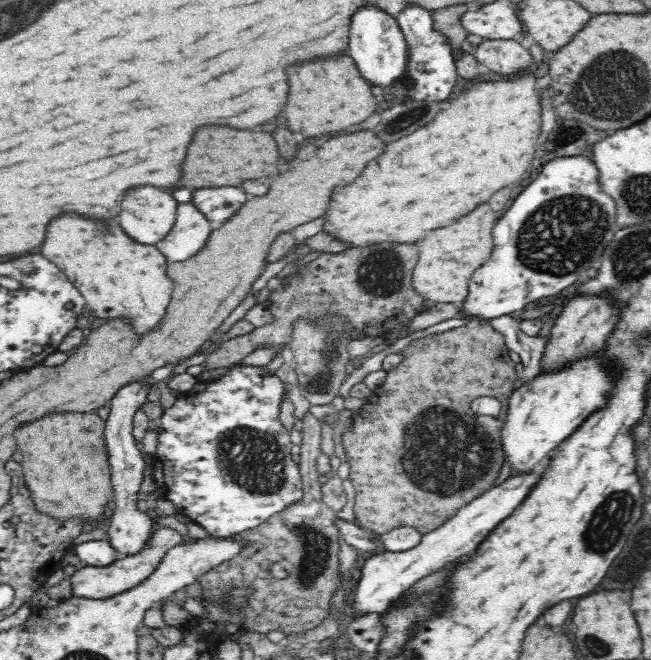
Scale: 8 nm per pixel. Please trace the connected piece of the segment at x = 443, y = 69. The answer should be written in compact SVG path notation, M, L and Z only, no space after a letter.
M406 8L398 16L400 30L404 35L407 50L406 96L414 102L444 102L448 100L458 86L457 64L454 60L452 45L444 33L434 29L430 12L420 8Z

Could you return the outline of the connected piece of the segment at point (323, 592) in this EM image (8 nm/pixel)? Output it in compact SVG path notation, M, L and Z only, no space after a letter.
M310 412L304 414L303 438L300 449L299 469L303 482L303 495L298 502L290 505L281 513L275 514L268 522L263 522L256 528L246 533L230 536L236 539L248 539L250 546L236 554L232 560L222 562L220 566L213 568L211 572L204 574L198 582L202 585L204 595L210 599L216 599L223 591L231 586L244 585L254 589L253 600L245 609L248 632L268 633L270 630L279 630L286 634L305 633L321 624L330 614L330 600L336 588L342 586L340 581L340 564L338 561L339 544L341 538L337 526L336 511L326 503L323 498L320 485L320 472L316 468L317 458L320 452L320 440L322 440L321 420Z

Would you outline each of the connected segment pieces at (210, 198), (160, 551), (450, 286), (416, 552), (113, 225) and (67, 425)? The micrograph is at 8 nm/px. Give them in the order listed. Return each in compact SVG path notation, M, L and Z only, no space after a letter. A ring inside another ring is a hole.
M200 188L192 192L192 204L210 222L226 222L250 199L242 188Z
M169 527L154 528L151 530L146 544L136 554L119 556L118 559L108 564L108 566L78 566L78 570L70 577L72 596L101 599L130 590L133 586L149 578L168 550L182 541L183 538L180 531Z
M480 204L456 224L440 230L430 230L430 234L426 234L420 244L420 258L411 274L413 289L418 297L428 300L432 305L462 304L475 269L486 264L491 256L494 222L496 214L488 208L488 204Z
M558 448L552 449L544 458L529 471L511 473L496 487L483 492L478 498L465 504L458 512L443 522L438 528L421 536L418 546L406 552L384 551L371 555L364 562L360 580L355 591L352 612L364 614L366 611L386 613L393 603L415 582L444 567L448 562L454 563L458 558L469 555L474 549L500 524L506 520L530 490L542 480L542 474L550 468L550 460L556 456Z
M62 216L56 218L54 224L50 224L50 230L46 234L46 242L42 244L40 252L50 258L68 278L70 282L74 282L74 286L82 292L86 306L90 308L90 312L100 318L100 320L124 321L134 335L145 337L154 332L158 328L158 324L162 322L167 307L171 302L174 281L170 279L168 270L169 260L166 260L164 254L160 254L156 250L156 246L138 246L138 242L130 240L118 226L118 220L110 220L110 222L92 222L92 220L84 220L78 216Z
M92 413L48 414L21 426L14 442L22 454L24 482L36 510L56 522L78 520L93 525L105 515L108 502L115 500L113 470L105 442L106 421Z

